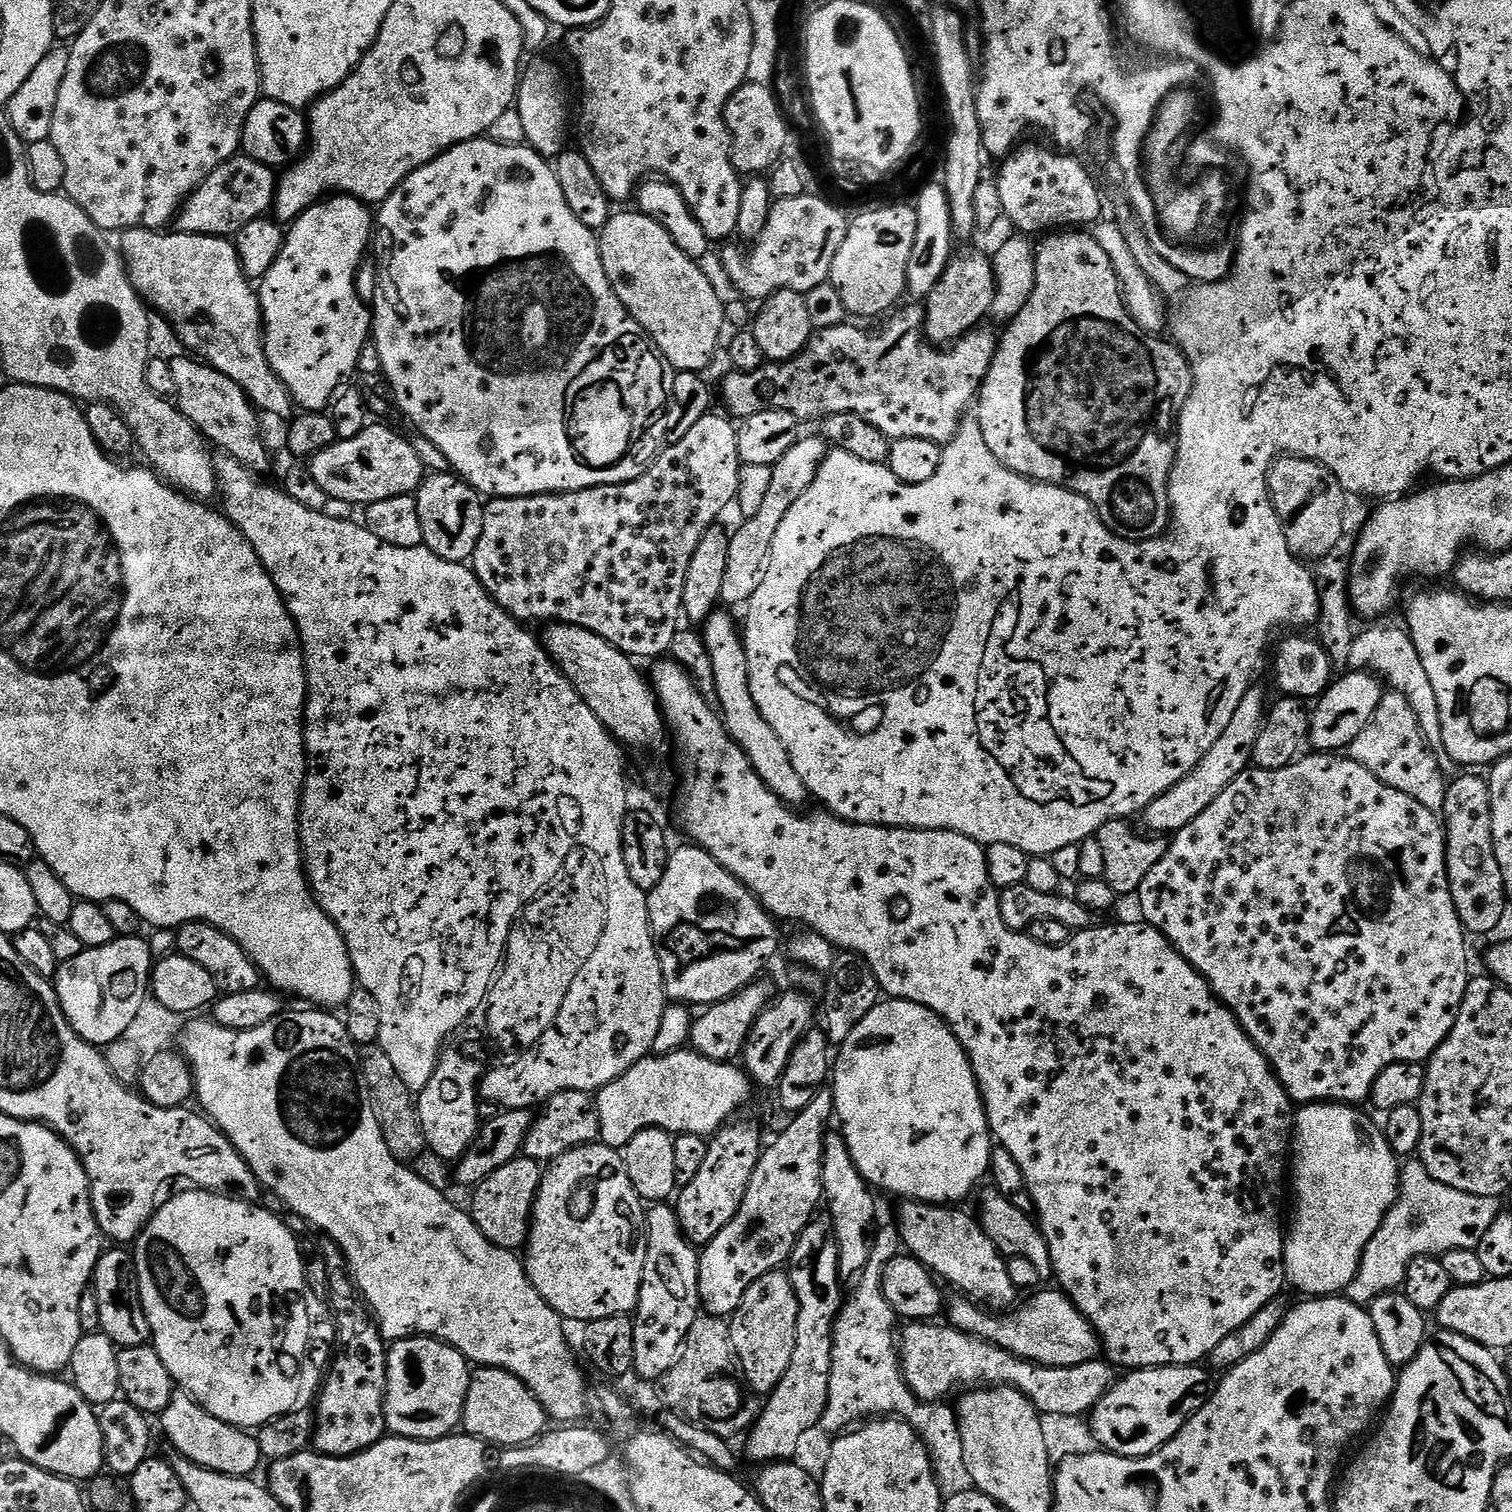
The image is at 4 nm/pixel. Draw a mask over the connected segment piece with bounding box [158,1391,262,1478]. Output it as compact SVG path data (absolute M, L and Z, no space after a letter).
M177 1391L173 1395L170 1406L159 1413L158 1428L164 1431L164 1436L173 1444L175 1455L185 1456L192 1464L200 1468L214 1470L227 1476L253 1475L252 1471L262 1463L259 1443L251 1431L235 1428L210 1414L201 1404L196 1403L187 1392Z

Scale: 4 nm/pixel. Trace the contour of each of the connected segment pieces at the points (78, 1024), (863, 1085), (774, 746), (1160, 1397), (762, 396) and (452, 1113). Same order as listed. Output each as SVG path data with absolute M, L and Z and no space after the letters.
M140 934L117 936L106 946L85 948L78 958L56 969L54 987L66 1022L87 1044L111 1046L123 1041L144 1000L149 999L153 967L151 946Z
M881 999L880 1003L874 1006L874 1010L870 1010L870 1014L866 1014L866 1018L862 1018L862 1022L854 1026L854 1030L850 1030L850 1038L846 1038L846 1042L839 1045L838 1055L830 1073L830 1089L833 1092L834 1116L837 1121L840 1119L838 1128L850 1150L850 1158L854 1158L854 1166L858 1166L862 1178L868 1181L873 1189L881 1188L892 1196L900 1196L901 1201L920 1200L924 1204L956 1206L964 1202L960 1200L966 1199L972 1191L975 1193L985 1183L983 1180L986 1180L992 1167L994 1137L984 1109L984 1099L962 1042L958 1042L948 1023L934 1010L918 1006L918 1002L909 1000Z
M716 610L703 623L702 637L710 654L711 665L714 666L715 701L724 721L724 729L732 735L732 741L740 745L750 766L754 766L758 778L766 782L768 789L789 808L799 809L800 804L810 800L810 793L806 782L802 782L802 777L798 775L798 770L794 770L794 762L790 762L790 750L786 750L774 726L762 718L762 710L758 710L758 702L754 702L754 694L750 694L750 666L737 621L736 624L732 621L730 613Z
M1190 1364L1137 1368L1129 1371L1125 1380L1113 1383L1090 1413L1092 1430L1101 1447L1115 1456L1149 1456L1166 1446L1212 1396L1213 1373L1205 1368Z
M916 302L910 304L909 308L901 307L891 315L888 325L881 332L863 332L855 328L852 322L821 328L813 331L808 347L803 348L793 360L766 362L753 372L729 371L729 376L724 380L727 411L733 417L743 418L762 414L762 410L786 410L801 422L823 422L828 416L849 412L877 427L890 441L926 438L941 446L948 444L958 434L960 423L966 418L967 412L964 411L971 404L973 407L981 385L988 377L998 336L997 333L973 330L941 350L926 339L923 307Z
M450 1054L450 1058L445 1058L444 1064L440 1064L439 1070L434 1070L430 1082L426 1082L424 1089L418 1093L416 1109L418 1110L425 1145L431 1152L447 1162L459 1160L461 1156L467 1154L472 1143L476 1141L476 1133L479 1132L482 1123L482 1115L480 1116L481 1101L478 1099L478 1085L481 1079L478 1062L473 1062L466 1054Z

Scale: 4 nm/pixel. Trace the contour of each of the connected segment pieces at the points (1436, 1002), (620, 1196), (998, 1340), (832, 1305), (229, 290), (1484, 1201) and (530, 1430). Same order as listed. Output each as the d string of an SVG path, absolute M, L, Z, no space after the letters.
M1301 755L1295 764L1287 764L1278 770L1249 766L1242 774L1238 774L1238 778L1234 778L1234 782L1230 782L1230 786L1226 786L1226 790L1222 790L1222 794L1218 794L1218 798L1214 798L1214 802L1210 802L1210 806L1206 806L1206 810L1202 810L1202 814L1198 814L1198 818L1194 818L1194 822L1190 822L1190 826L1186 826L1171 837L1172 844L1170 840L1165 847L1162 862L1158 862L1158 866L1154 866L1154 870L1150 870L1146 882L1142 882L1138 899L1140 899L1140 912L1144 915L1141 916L1143 923L1161 932L1180 951L1182 958L1186 958L1186 962L1190 962L1198 969L1204 981L1212 987L1215 996L1236 1015L1236 1020L1242 1025L1246 1035L1256 1043L1258 1050L1262 1050L1262 1054L1272 1065L1276 1077L1282 1082L1282 1086L1288 1091L1288 1097L1293 1102L1300 1106L1321 1102L1360 1106L1363 1105L1363 1100L1365 1103L1371 1097L1374 1082L1378 1078L1378 1074L1382 1074L1382 1070L1386 1070L1386 1066L1394 1066L1398 1062L1424 1064L1438 1050L1438 1046L1442 1046L1442 1042L1450 1034L1450 1030L1454 1030L1454 1022L1458 1018L1458 1010L1462 1006L1462 998L1466 994L1466 986L1470 979L1468 944L1464 941L1466 929L1460 920L1460 915L1456 913L1454 898L1448 885L1448 863L1444 857L1444 826L1441 817L1435 812L1431 812L1426 806L1422 806L1422 803L1416 802L1414 798L1410 798L1410 795L1392 789L1386 782L1375 777L1366 766L1359 764L1358 761L1347 755L1311 755Z
M603 1142L584 1144L543 1169L526 1245L528 1277L565 1321L635 1313L648 1253L646 1204L626 1174L624 1157Z
M1037 1291L1033 1300L1003 1314L985 1310L963 1294L957 1295L957 1300L947 1305L947 1323L960 1332L989 1340L1018 1358L1042 1366L1078 1366L1097 1359L1102 1352L1102 1343L1092 1329L1092 1323L1072 1305L1072 1299L1063 1291L1042 1291Z
M808 1223L797 1238L792 1255L786 1263L786 1271L798 1298L798 1330L794 1342L794 1355L790 1357L790 1366L786 1374L782 1374L782 1382L767 1397L768 1405L760 1412L752 1433L748 1436L748 1456L759 1462L791 1461L792 1456L800 1448L800 1439L813 1427L819 1425L824 1416L824 1408L828 1400L828 1375L832 1369L832 1347L834 1346L834 1330L836 1320L840 1316L841 1307L846 1299L840 1278L840 1255L836 1245L836 1233L831 1223Z
M141 227L127 229L122 239L124 267L128 269L128 276L132 279L136 292L172 323L177 338L189 348L185 349L214 370L226 374L226 378L238 382L238 386L242 386L242 390L251 400L252 407L265 417L277 416L278 419L287 421L294 412L292 396L286 390L282 378L274 374L266 358L264 315L260 312L260 297L253 281L249 280L242 270L235 243L222 236L191 236L175 230L165 234L160 230Z
M1419 1158L1409 1159L1400 1169L1400 1199L1389 1210L1378 1234L1374 1234L1374 1238L1366 1246L1358 1274L1346 1290L1347 1299L1351 1300L1353 1304L1370 1306L1380 1295L1395 1292L1403 1285L1406 1270L1410 1266L1410 1262L1414 1262L1414 1258L1419 1256L1439 1258L1450 1250L1475 1249L1478 1242L1482 1242L1486 1230L1490 1230L1490 1226L1494 1226L1494 1218L1498 1218L1501 1211L1502 1204L1497 1197L1475 1196L1466 1194L1462 1190L1454 1190L1454 1186L1446 1186L1442 1182L1438 1182L1438 1178L1434 1178L1430 1174L1430 1170L1426 1170L1426 1166Z
M477 1367L466 1394L462 1428L467 1435L487 1440L489 1444L515 1448L517 1445L532 1443L546 1431L550 1417L534 1398L534 1394L514 1374L501 1368Z

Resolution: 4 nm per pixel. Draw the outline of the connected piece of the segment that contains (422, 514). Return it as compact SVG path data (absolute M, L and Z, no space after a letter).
M438 472L425 475L424 483L414 495L418 518L422 518L423 547L438 554L438 558L446 558L446 562L462 564L471 561L478 538L482 538L485 501L480 493L452 472Z

